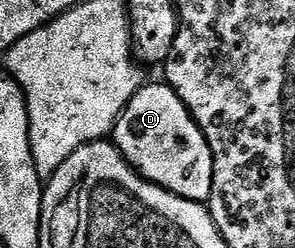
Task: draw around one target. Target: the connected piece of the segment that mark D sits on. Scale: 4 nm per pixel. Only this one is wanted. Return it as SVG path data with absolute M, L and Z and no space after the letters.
M159 82L143 86L122 111L112 140L142 179L159 184L166 191L183 196L186 200L209 201L214 155L210 153L198 123L190 117L190 111L169 84Z

